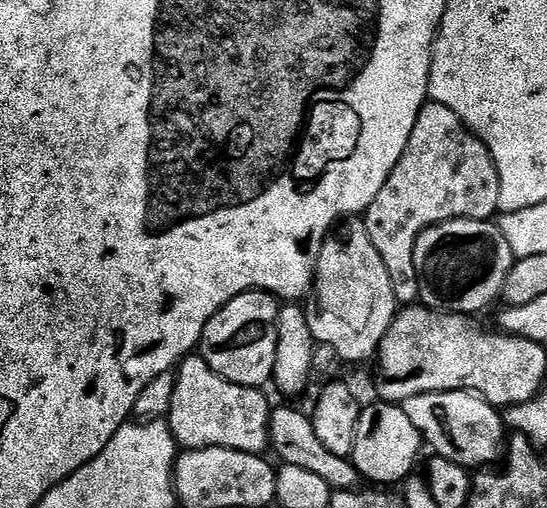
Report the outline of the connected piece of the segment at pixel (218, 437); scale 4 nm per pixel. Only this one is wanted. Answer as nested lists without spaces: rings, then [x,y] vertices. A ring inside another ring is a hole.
[[[199,354],[184,356],[177,365],[175,372],[175,389],[173,402],[169,413],[171,433],[176,445],[180,449],[193,448],[228,448],[238,452],[254,452],[263,454],[268,451],[271,435],[269,422],[271,421],[272,401],[267,401],[266,391],[249,386],[235,385],[227,381],[211,369]]]

